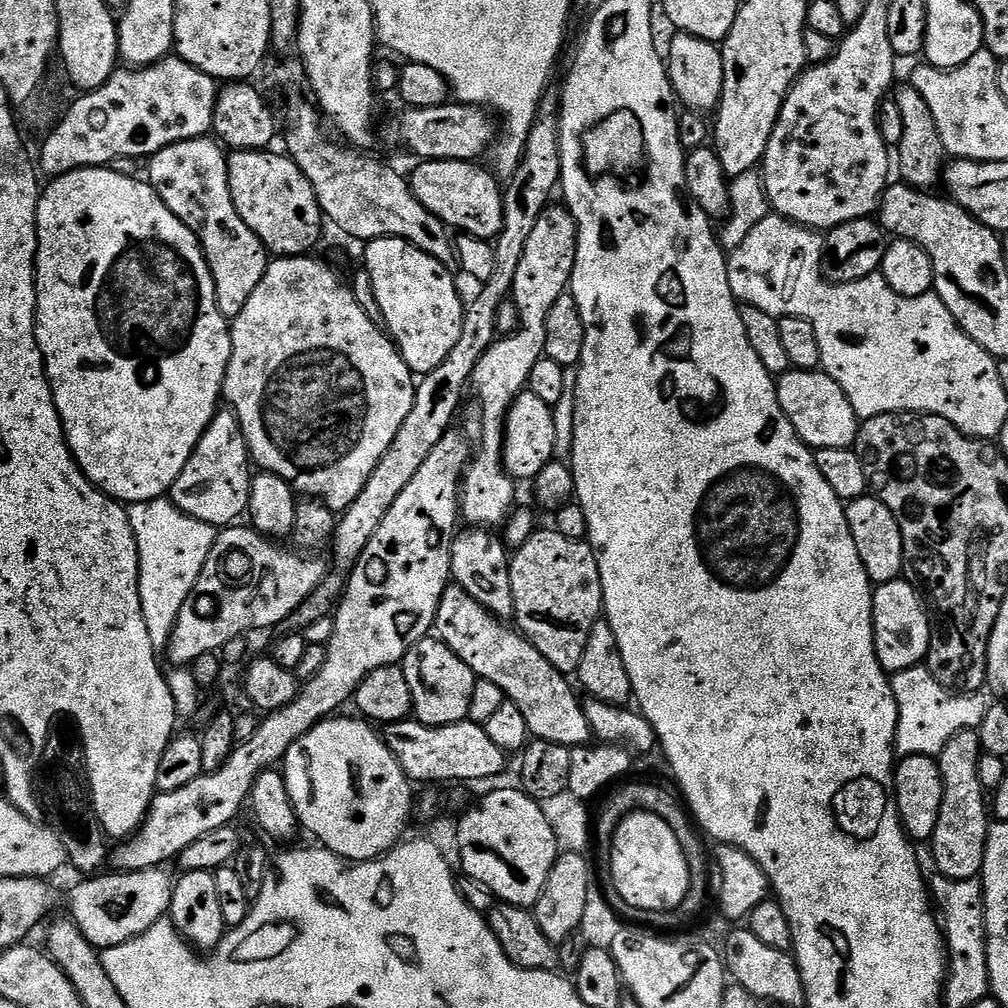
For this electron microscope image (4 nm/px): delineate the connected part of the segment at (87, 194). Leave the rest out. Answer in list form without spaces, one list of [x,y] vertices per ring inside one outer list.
[[[108,166],[98,168],[76,168],[73,172],[67,172],[64,176],[57,176],[51,181],[49,188],[45,187],[40,193],[40,198],[36,202],[36,341],[40,347],[40,352],[44,356],[44,369],[48,372],[48,381],[52,387],[52,397],[56,403],[56,409],[60,415],[60,421],[64,427],[64,437],[68,440],[68,448],[72,451],[72,457],[76,459],[76,465],[84,472],[84,477],[88,479],[94,487],[100,489],[113,500],[127,506],[138,502],[148,502],[159,500],[165,494],[171,493],[174,482],[178,474],[190,462],[202,434],[212,424],[212,420],[218,411],[224,391],[224,375],[230,362],[232,353],[232,334],[230,331],[230,320],[218,310],[216,301],[216,291],[214,290],[214,278],[208,269],[208,263],[204,257],[204,251],[200,249],[200,239],[190,231],[185,224],[162,202],[159,194],[152,189],[151,184],[143,179],[126,177],[124,174],[115,173]]]

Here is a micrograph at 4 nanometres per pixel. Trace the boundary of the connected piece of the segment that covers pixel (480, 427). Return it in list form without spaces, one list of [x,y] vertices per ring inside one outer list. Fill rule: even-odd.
[[[549,206],[534,222],[530,236],[522,250],[518,268],[514,274],[511,303],[516,305],[518,327],[516,331],[501,335],[482,354],[472,371],[470,392],[476,395],[476,409],[472,412],[472,432],[476,435],[474,448],[480,453],[473,455],[464,469],[460,489],[460,512],[472,526],[503,525],[508,513],[513,511],[512,499],[516,496],[517,481],[504,468],[504,419],[508,407],[519,392],[528,387],[530,370],[534,362],[544,356],[546,346],[546,314],[559,296],[565,295],[572,278],[576,261],[576,223],[567,207]]]

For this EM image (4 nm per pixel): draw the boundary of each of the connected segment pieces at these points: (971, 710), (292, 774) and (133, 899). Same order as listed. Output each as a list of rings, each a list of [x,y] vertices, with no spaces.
[[[926,666],[907,668],[891,677],[894,702],[898,702],[898,730],[896,731],[897,757],[934,756],[962,730],[979,729],[982,718],[986,718],[989,706],[980,694],[961,694],[943,688],[930,674]]]
[[[340,718],[321,720],[305,736],[298,738],[294,746],[290,746],[282,761],[286,790],[296,817],[300,819],[301,829],[317,836],[320,839],[317,841],[329,852],[349,862],[376,860],[401,843],[405,835],[403,832],[408,828],[408,819],[414,816],[413,785],[388,749],[387,739],[382,738],[381,733],[379,736],[371,723],[360,718],[336,719]]]
[[[163,867],[138,872],[101,873],[83,880],[72,896],[71,919],[80,925],[83,936],[97,950],[113,948],[145,933],[163,919],[172,907],[175,884]]]

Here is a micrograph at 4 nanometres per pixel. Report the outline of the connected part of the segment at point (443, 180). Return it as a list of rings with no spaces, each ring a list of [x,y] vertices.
[[[425,160],[417,165],[410,175],[410,187],[414,198],[418,198],[418,202],[430,210],[430,214],[457,233],[477,236],[479,240],[495,241],[504,225],[504,197],[501,185],[496,185],[495,178],[486,169],[479,168],[479,163],[467,160]]]

